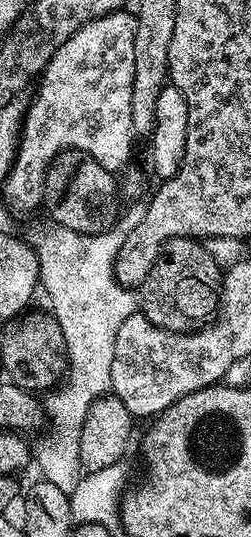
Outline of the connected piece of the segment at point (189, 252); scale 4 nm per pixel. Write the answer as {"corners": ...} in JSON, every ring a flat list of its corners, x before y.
{"corners":[[177,240,165,245,164,253,150,268,150,276,138,287,138,306,144,318,174,334,201,330,220,309,222,266,200,240]]}

